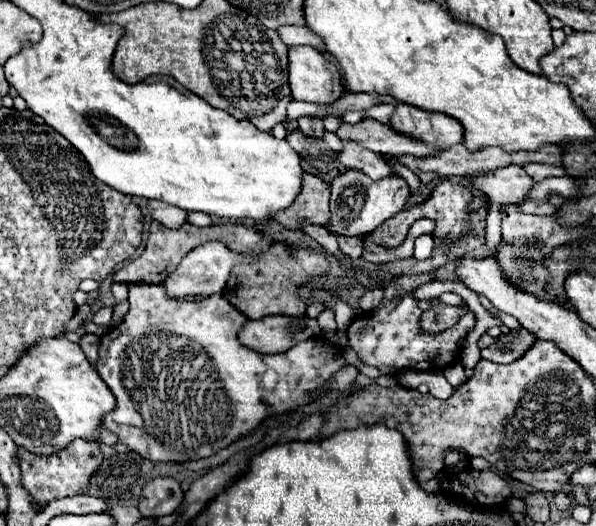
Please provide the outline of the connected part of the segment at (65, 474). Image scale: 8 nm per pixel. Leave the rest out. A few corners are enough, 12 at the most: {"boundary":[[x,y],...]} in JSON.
{"boundary":[[96,441],[52,455],[18,447],[22,487],[38,507],[80,495],[102,465]]}

